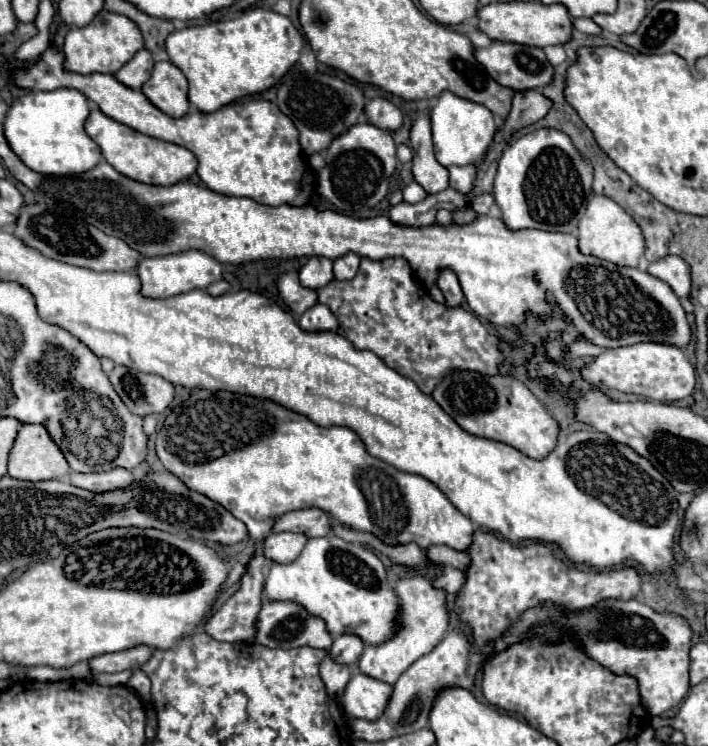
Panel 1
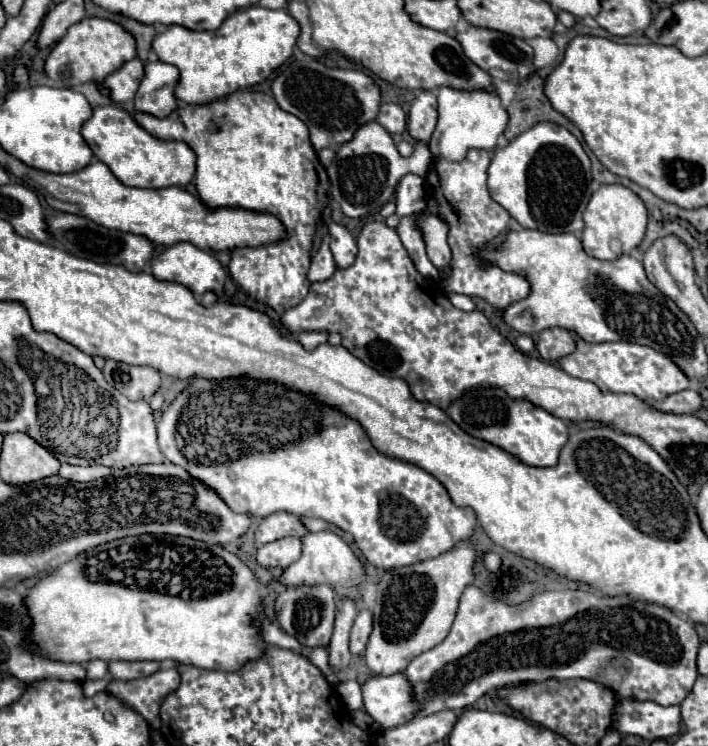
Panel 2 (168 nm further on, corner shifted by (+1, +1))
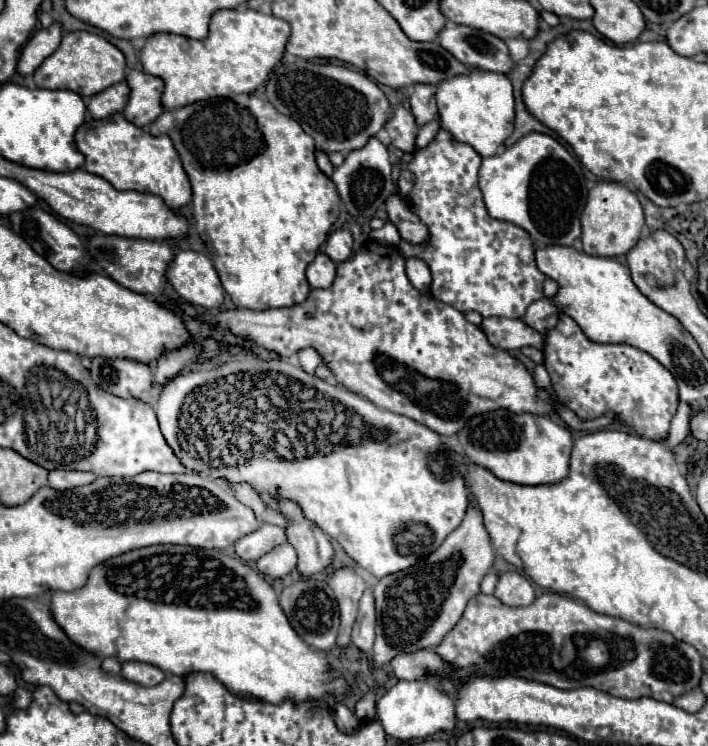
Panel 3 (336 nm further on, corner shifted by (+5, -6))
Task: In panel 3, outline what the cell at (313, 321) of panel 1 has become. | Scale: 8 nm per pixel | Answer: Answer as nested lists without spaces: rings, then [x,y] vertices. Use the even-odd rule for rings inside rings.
[[[305,349],[305,351],[299,351],[299,363],[307,373],[313,373],[321,363],[321,357],[313,349]]]

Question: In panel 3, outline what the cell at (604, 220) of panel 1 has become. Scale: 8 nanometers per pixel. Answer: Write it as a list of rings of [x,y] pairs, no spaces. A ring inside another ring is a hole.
[[[599,181],[587,197],[587,205],[581,215],[583,225],[583,251],[587,255],[599,255],[599,257],[617,257],[625,255],[641,237],[641,229],[645,225],[643,207],[637,199],[637,193],[621,183],[615,181]]]

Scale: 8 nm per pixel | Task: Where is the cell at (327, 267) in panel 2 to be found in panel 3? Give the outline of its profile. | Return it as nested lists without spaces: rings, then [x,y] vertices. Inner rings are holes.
[[[317,253],[317,257],[307,267],[307,281],[313,289],[329,287],[335,279],[335,263],[325,253]]]

